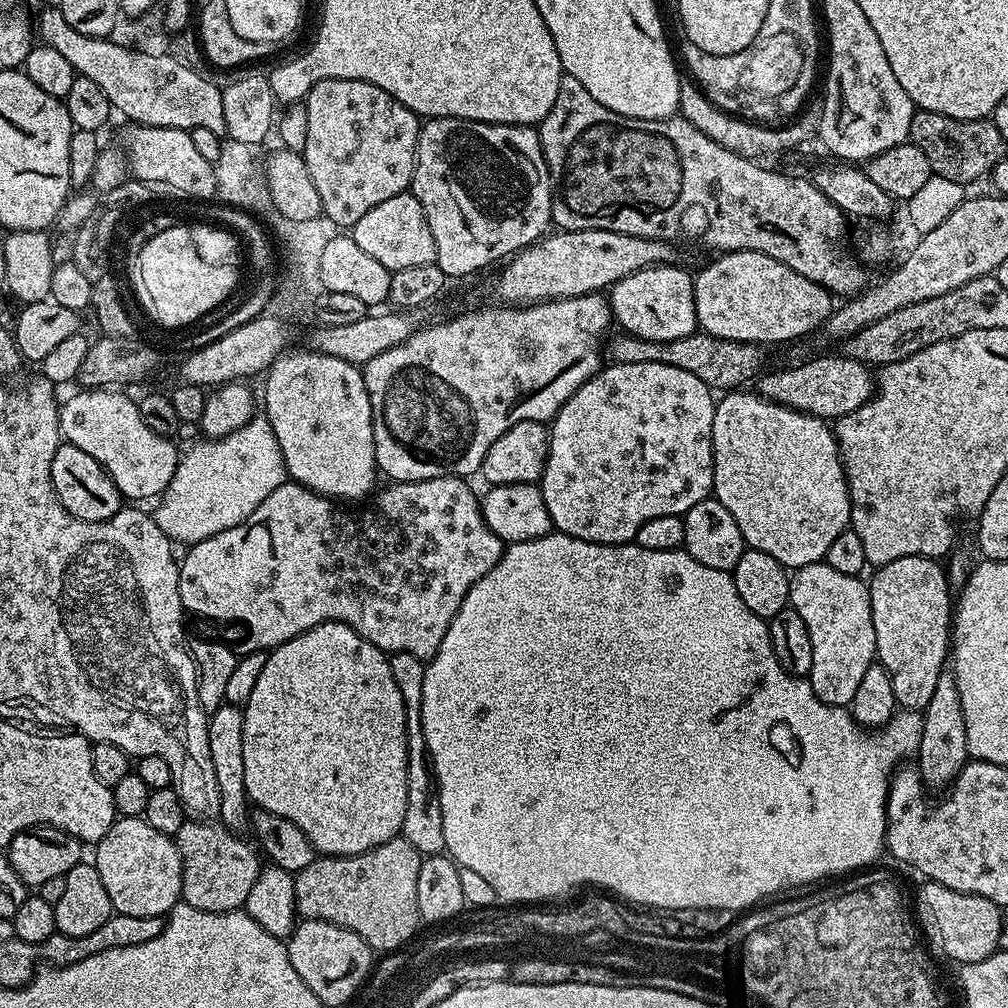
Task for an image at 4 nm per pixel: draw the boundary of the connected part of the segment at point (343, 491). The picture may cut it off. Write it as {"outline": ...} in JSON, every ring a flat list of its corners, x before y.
{"outline":[[285,351,272,363,266,373,264,400,262,396,262,412,278,438,288,476,337,502,367,497,377,487,378,469,363,371,342,358,330,358,330,354,292,351]]}

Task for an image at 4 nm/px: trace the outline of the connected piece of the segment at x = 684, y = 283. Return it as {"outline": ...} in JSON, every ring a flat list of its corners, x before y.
{"outline":[[654,264,650,268,638,270,634,274,630,274,626,278,622,278,616,284,612,285,610,289,610,303,612,306,612,314,617,325,621,324,623,331,630,336,637,336,638,338,646,338,650,342,674,342,678,338,686,338,697,331,698,325,696,322,696,307,694,306,694,286,692,285,694,276,690,271,680,268,676,264]]}

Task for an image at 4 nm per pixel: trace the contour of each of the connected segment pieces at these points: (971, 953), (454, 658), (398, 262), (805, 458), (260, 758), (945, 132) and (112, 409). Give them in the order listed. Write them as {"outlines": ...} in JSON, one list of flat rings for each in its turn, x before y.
{"outlines":[[[933,880,924,882,920,888,919,919,922,924,924,919,925,926,932,931,933,942,960,966,982,962,982,958,990,958,1001,947,1000,912,1001,905,990,902,990,898,950,890]],[[553,530,553,531,551,531,551,532,549,532,549,533,548,533,548,535,547,535,547,536,543,536,543,537,542,537,542,538,534,538,534,539,533,539,533,540,527,540,527,541,526,541,526,542,518,542,518,543,517,543,517,544,509,544,509,545,507,545,507,547,505,547,505,550,504,550,504,553,503,553,503,554,502,554,502,558,501,558,501,559,500,559,500,560,499,560,499,562,498,562,498,563,497,563,497,564,496,564,496,565,494,565,494,567,493,567,493,568,492,568,492,569,490,569,490,570,489,570,489,571,488,571,488,572,487,572,487,573,486,573,486,574,485,574,485,575,484,575,484,576,483,576,483,577,482,577,482,578,478,578,478,582,474,582,474,586,470,586,470,590,469,590,469,591,468,591,468,593,467,593,467,594,466,594,466,598,462,598,462,606,458,606,458,614,454,614,454,618,453,618,453,619,452,619,452,621,451,621,451,622,450,622,450,630,446,630,446,638,442,638,442,646,438,646,438,650,437,650,437,651,436,651,436,653,435,653,435,654,433,654,433,655,432,655,432,658,431,658,431,660,429,660,429,661,427,661,427,664,426,664,426,667,425,667,425,670,424,670,424,677,423,677,423,678,422,678,422,710,421,710,421,711,420,711,420,713,421,713,421,714,422,714,422,734,423,734,423,735,424,735,424,737,425,737,425,738,426,738,426,746,427,746,427,747,428,747,428,758,429,758,429,761,430,761,430,767,431,767,431,770,432,770,432,774,433,774,433,777,434,777,434,788,435,788,435,791,436,791,436,792,437,792,437,793,438,793,438,795,439,795,439,797,440,797,440,805,441,805,441,806,442,806,442,834,443,834,443,835,444,835,444,846,445,846,445,849,446,849,446,852,447,852,447,855,449,855,449,856,451,856,451,857,452,857,452,859,453,859,453,860,455,860,455,861,456,861,456,863,457,863,457,865,459,865,459,867,460,867,460,868,465,868,465,869,466,869,466,870,474,870,474,871,475,871,475,872,476,872,476,873,477,873,477,874,479,874,479,876,481,876,481,877,482,877,482,878,486,878,486,882,490,882,490,886,494,886,494,890,495,890,495,891,496,891,496,895,497,895,497,897,499,897,499,899,500,899,500,900,501,900,501,901,503,901,503,900,513,900,513,902,511,902,511,903,512,903,512,904,513,904,513,905,516,905,516,906,528,906,528,905,531,905,531,904,532,904,532,903,533,903,533,902,531,902,531,900,548,900,548,899,550,899,550,898,551,898,551,896,560,896,560,895,562,895,562,894,563,894,563,892,568,892,568,891,570,891,570,890,571,890,571,888,576,888,576,887,578,887,578,886,579,886,579,884,601,884,601,886,602,886,602,887,604,887,604,888,609,888,609,890,610,890,610,891,612,891,612,892,617,892,617,894,618,894,618,895,616,895,616,896,617,896,617,897,620,897,620,898,623,898,623,899,624,899,624,900,625,900,625,901,628,901,628,902,631,902,631,901,630,901,630,900,633,900,633,902,634,902,634,903,636,903,636,904,649,904,649,906,650,906,650,907,648,907,648,908,649,908,649,909,652,909,652,910,655,910,655,909,654,909,654,908,659,908,659,910,665,910,665,909,668,909,668,908,682,908,682,907,706,907,706,908,712,908,712,909,714,909,714,908,716,908,716,907,724,907,724,908,725,908,725,910,732,910,732,911,733,911,733,912,734,912,734,913,739,913,739,912,740,912,740,911,741,911,741,910,748,910,748,909,751,909,751,908,752,908,752,907,753,907,753,906,756,906,756,905,759,905,759,904,760,904,760,903,761,903,761,902,764,902,764,901,760,901,760,902,759,902,759,900,764,900,764,899,766,899,766,898,767,898,767,896,772,896,772,895,774,895,774,894,775,894,775,892,780,892,780,891,782,891,782,890,783,890,783,888,796,888,796,887,798,887,798,886,799,886,799,884,812,884,812,883,814,883,814,882,815,882,815,880,820,880,820,879,822,879,822,878,823,878,823,876,836,876,836,875,838,875,838,874,839,874,839,872,852,872,852,871,853,871,853,872,852,872,852,873,855,873,855,872,856,872,856,871,857,871,857,870,864,870,864,869,867,869,867,868,868,868,868,867,869,867,869,866,872,866,872,863,874,863,874,862,875,862,875,860,876,860,876,859,878,859,878,858,879,858,879,856,880,856,880,851,881,851,881,852,882,852,882,853,883,853,883,852,884,852,884,851,885,851,885,848,886,848,886,833,887,833,887,831,888,831,888,785,889,785,889,784,891,784,891,783,892,783,892,773,893,773,893,772,895,772,895,771,896,771,896,769,897,769,897,767,898,767,898,765,899,765,899,764,900,764,900,763,901,763,901,762,904,762,904,761,907,761,907,760,904,760,904,759,906,759,906,758,907,758,907,756,908,756,908,759,909,759,909,758,912,758,912,757,915,757,915,755,916,755,916,751,917,751,917,750,918,750,918,746,919,746,919,745,920,745,920,739,921,739,921,738,922,738,922,716,921,716,921,713,920,713,920,712,919,712,919,711,916,711,916,710,900,710,900,711,897,711,897,713,896,713,896,715,894,715,894,716,891,716,891,718,890,718,890,719,888,719,888,722,887,722,887,724,885,724,885,725,883,725,883,727,881,727,881,728,880,728,880,729,879,729,879,730,865,730,865,729,864,729,864,728,863,728,863,727,861,727,861,725,859,725,859,724,857,724,857,723,856,723,856,719,854,719,854,717,853,717,853,716,852,716,852,714,851,714,851,711,849,711,849,709,848,709,848,708,847,708,847,707,842,707,842,708,832,708,832,707,830,707,830,705,829,705,829,704,827,704,827,703,826,703,826,702,822,702,822,701,821,701,821,700,820,700,820,699,818,699,818,697,817,697,817,696,816,696,816,695,815,695,815,694,814,694,814,690,813,690,813,689,812,689,812,681,811,681,811,679,808,679,808,678,805,678,805,677,802,677,802,676,792,676,792,675,791,675,791,674,790,674,790,673,789,673,789,672,787,672,787,671,786,671,786,670,782,670,782,666,781,666,781,665,780,665,780,663,779,663,779,662,778,662,778,658,774,658,774,650,773,650,773,649,772,649,772,647,771,647,771,646,770,646,770,634,769,634,769,633,768,633,768,620,767,620,767,619,765,619,765,617,763,617,763,616,759,616,759,615,758,615,758,614,754,614,754,610,750,610,750,606,746,606,746,602,742,602,742,594,738,594,738,586,734,586,734,578,733,578,733,577,732,577,732,574,731,574,731,572,723,572,723,571,722,571,722,570,714,570,714,566,702,566,702,562,698,562,698,561,697,561,697,560,695,560,695,559,694,559,694,558,693,558,693,557,692,557,692,556,691,556,691,554,689,554,689,552,685,552,685,551,683,551,683,550,646,550,646,549,645,549,645,548,643,548,643,547,642,547,642,546,638,546,638,545,637,545,637,544,636,544,636,543,634,543,634,542,629,542,629,543,627,543,627,544,591,544,591,543,590,543,590,542,582,542,582,538,574,538,574,537,573,537,573,536,567,536,567,535,566,535,566,534,562,534,562,533,561,533,561,532,557,532,557,531,555,531,555,530]],[[411,191,394,194,394,198,386,198,386,202,373,206,363,218,354,222,350,235,365,254,382,262,382,266,386,266,391,273,406,270,409,266,436,263,434,234,430,234,430,222,426,222,426,214,422,214,422,202,418,202]],[[728,390,716,400,712,431,714,498,730,510,748,548,770,554,770,558,789,570,821,563,834,538,849,531,852,523,852,499,835,431,819,416,776,404,755,391,748,391,752,390]],[[324,620,318,626,290,638,290,642,282,642,268,652,266,666,262,666,262,674,258,674,258,682,254,690,250,690,250,698,242,705,243,769,248,800,256,808,264,808,270,814,290,818,290,822,294,822,294,826,298,826,298,830,302,830,302,834,310,838,313,849,325,856,357,856,401,835,400,827,406,818,408,731,406,706,402,702,402,693,394,682,394,674,390,674,388,657,389,653,374,646,374,642,366,642,366,638,362,638,362,634,358,634,350,626,337,620]],[[916,110,912,113,908,140,916,144,918,150,922,150,922,154,926,154,935,175,950,178,950,182,958,182,965,186,971,186,975,180,980,180,983,176,985,179,1006,155,1002,134,998,134,998,126,994,126,991,118,959,120,946,114]],[[111,387,106,388,90,388,87,390,76,390,76,393,69,398,68,401,63,401,60,404,60,434,61,437,67,443,78,446,78,450,86,450,86,454,90,454,90,458,94,458,103,468,108,471,110,478,114,482,114,486,118,486,121,497,128,502,140,502,136,500,152,500,155,501,157,498,163,496,164,491,170,486,170,478,174,478,174,470,178,466,178,462,181,458,181,453,176,452,176,448,169,437,163,436,162,434,154,434,154,430,150,430,150,426,146,426,146,422,142,422,142,414,140,413,140,405,135,399,131,400,128,396,123,396,123,391,113,390]]]}

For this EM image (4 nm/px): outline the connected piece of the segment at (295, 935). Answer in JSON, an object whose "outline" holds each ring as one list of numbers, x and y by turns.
{"outline":[[301,919,287,937,286,943,290,954,288,967,295,970,296,976,302,978,306,986,310,986,310,990,325,1006,344,1004,349,999,348,1004,364,988,374,968,374,953,368,944,362,938,358,938,358,934,342,926,334,926,330,922]]}

